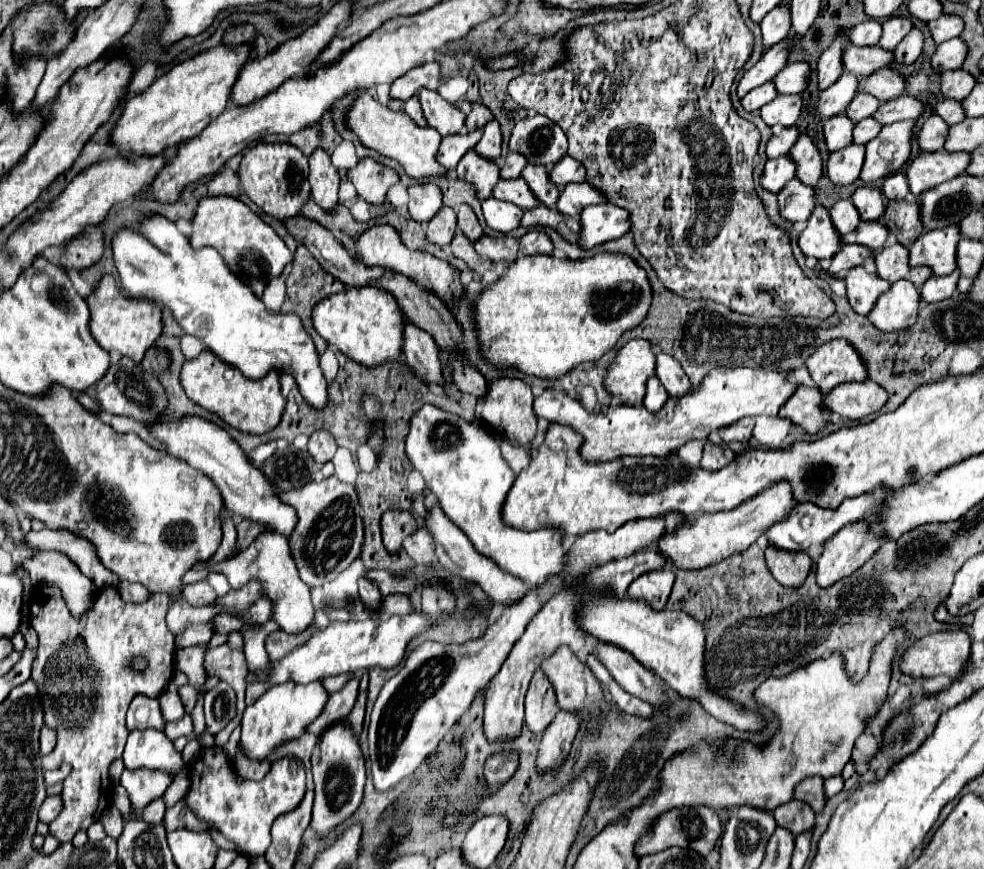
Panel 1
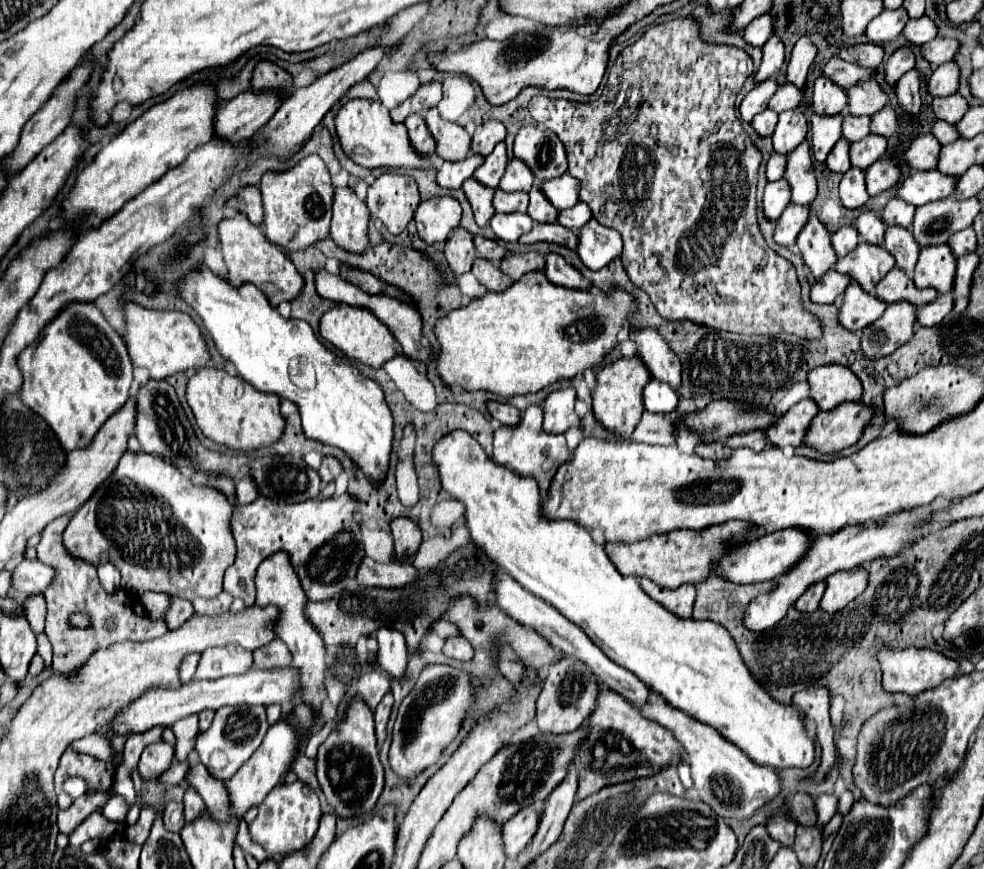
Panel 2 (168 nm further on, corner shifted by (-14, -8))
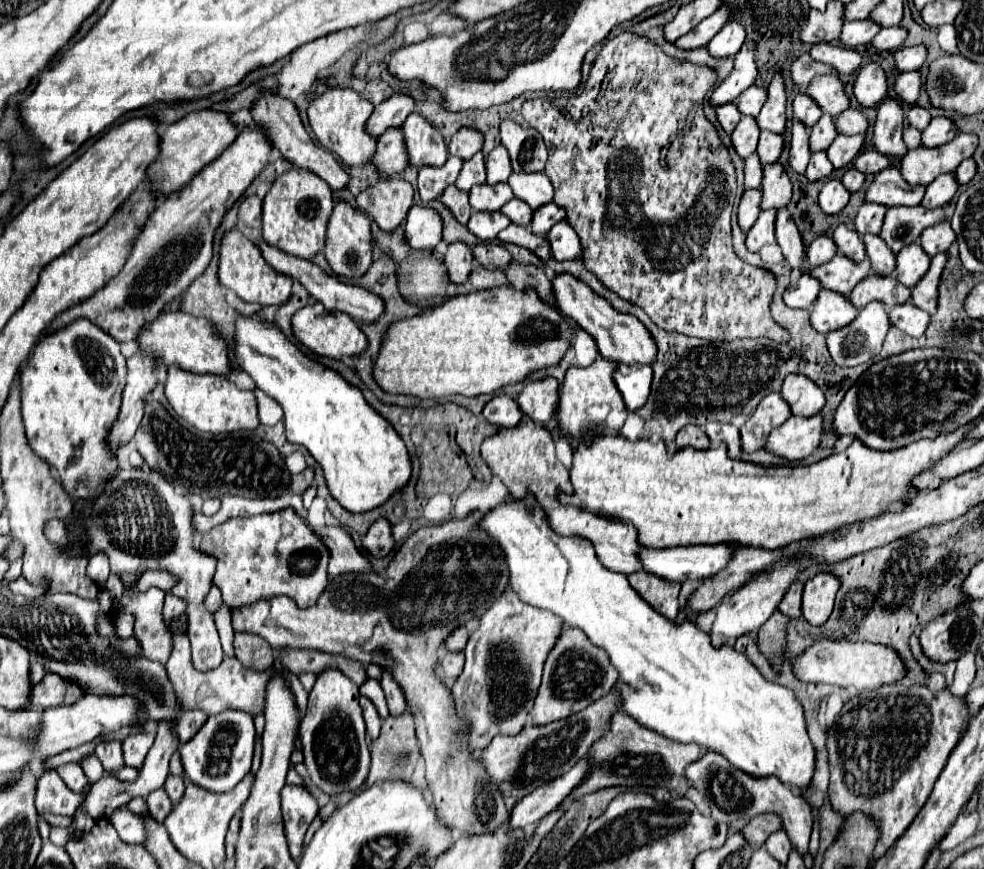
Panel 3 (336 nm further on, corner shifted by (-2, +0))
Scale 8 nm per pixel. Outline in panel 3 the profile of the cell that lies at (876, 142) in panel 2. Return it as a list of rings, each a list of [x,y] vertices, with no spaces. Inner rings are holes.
[[[840,134],[828,148],[828,156],[834,168],[848,166],[858,156],[862,144],[864,144],[864,134],[856,134],[856,136]]]

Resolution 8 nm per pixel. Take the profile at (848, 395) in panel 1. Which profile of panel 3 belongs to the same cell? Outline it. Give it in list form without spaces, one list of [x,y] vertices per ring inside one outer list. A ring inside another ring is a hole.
[[[822,414],[810,418],[790,416],[780,428],[776,428],[770,434],[766,448],[788,460],[804,460],[818,450],[822,436],[824,436]]]

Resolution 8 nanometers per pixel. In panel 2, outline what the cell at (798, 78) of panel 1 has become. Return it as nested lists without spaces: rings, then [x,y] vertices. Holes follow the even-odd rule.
[[[784,84],[784,86],[780,86],[778,92],[770,98],[768,108],[774,110],[776,114],[780,114],[780,112],[784,112],[784,110],[794,110],[794,108],[798,108],[800,100],[802,100],[802,90],[798,90],[798,88],[792,86],[792,84]]]

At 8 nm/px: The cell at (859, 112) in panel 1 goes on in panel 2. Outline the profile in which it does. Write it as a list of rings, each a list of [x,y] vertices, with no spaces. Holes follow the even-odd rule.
[[[846,114],[842,120],[842,138],[848,142],[858,142],[868,134],[870,116],[850,116]]]

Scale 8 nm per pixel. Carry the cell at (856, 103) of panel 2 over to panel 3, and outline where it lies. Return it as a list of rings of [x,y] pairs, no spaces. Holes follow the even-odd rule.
[[[826,74],[826,76],[816,76],[814,84],[806,90],[810,98],[818,102],[822,112],[830,116],[842,114],[846,108],[850,108],[850,98],[844,90],[844,82],[836,74]]]

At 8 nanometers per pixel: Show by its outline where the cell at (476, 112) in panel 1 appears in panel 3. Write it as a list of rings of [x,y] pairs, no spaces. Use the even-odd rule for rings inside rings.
[[[464,126],[460,128],[452,142],[448,144],[448,150],[452,156],[460,156],[464,160],[470,160],[476,152],[480,152],[484,146],[484,134],[476,128],[470,128],[470,126]]]

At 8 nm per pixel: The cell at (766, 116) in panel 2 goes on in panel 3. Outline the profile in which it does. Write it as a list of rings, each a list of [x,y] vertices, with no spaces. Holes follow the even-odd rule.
[[[742,116],[742,120],[738,122],[738,126],[732,132],[732,146],[736,148],[736,152],[746,158],[750,154],[756,152],[756,144],[758,144],[758,122],[754,116]]]

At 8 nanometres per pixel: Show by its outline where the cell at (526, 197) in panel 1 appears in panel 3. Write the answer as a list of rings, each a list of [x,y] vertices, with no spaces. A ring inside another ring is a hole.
[[[482,184],[482,186],[474,186],[470,190],[470,206],[472,210],[500,210],[510,198],[512,198],[512,188],[508,184]]]

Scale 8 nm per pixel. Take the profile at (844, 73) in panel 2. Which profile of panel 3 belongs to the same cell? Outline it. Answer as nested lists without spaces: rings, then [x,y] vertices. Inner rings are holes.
[[[802,54],[794,64],[792,64],[792,80],[800,90],[806,90],[812,82],[814,76],[818,74],[836,74],[836,70],[828,64],[816,62],[810,54]]]

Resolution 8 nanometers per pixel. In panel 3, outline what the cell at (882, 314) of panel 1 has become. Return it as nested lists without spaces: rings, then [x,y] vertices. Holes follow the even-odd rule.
[[[870,302],[844,328],[826,336],[830,356],[838,366],[858,366],[874,358],[890,330],[890,318],[882,302]]]

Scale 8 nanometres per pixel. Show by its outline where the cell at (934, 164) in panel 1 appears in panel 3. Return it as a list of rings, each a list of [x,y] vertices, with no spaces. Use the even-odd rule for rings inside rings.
[[[886,168],[876,174],[866,190],[866,202],[890,206],[916,206],[926,192],[924,184],[908,184],[898,168]]]

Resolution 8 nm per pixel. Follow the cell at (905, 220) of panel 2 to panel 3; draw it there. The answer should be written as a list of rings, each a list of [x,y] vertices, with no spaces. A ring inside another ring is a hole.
[[[864,204],[854,220],[854,228],[860,232],[860,234],[880,234],[882,230],[882,222],[884,222],[884,216],[886,216],[886,206],[884,204]]]

